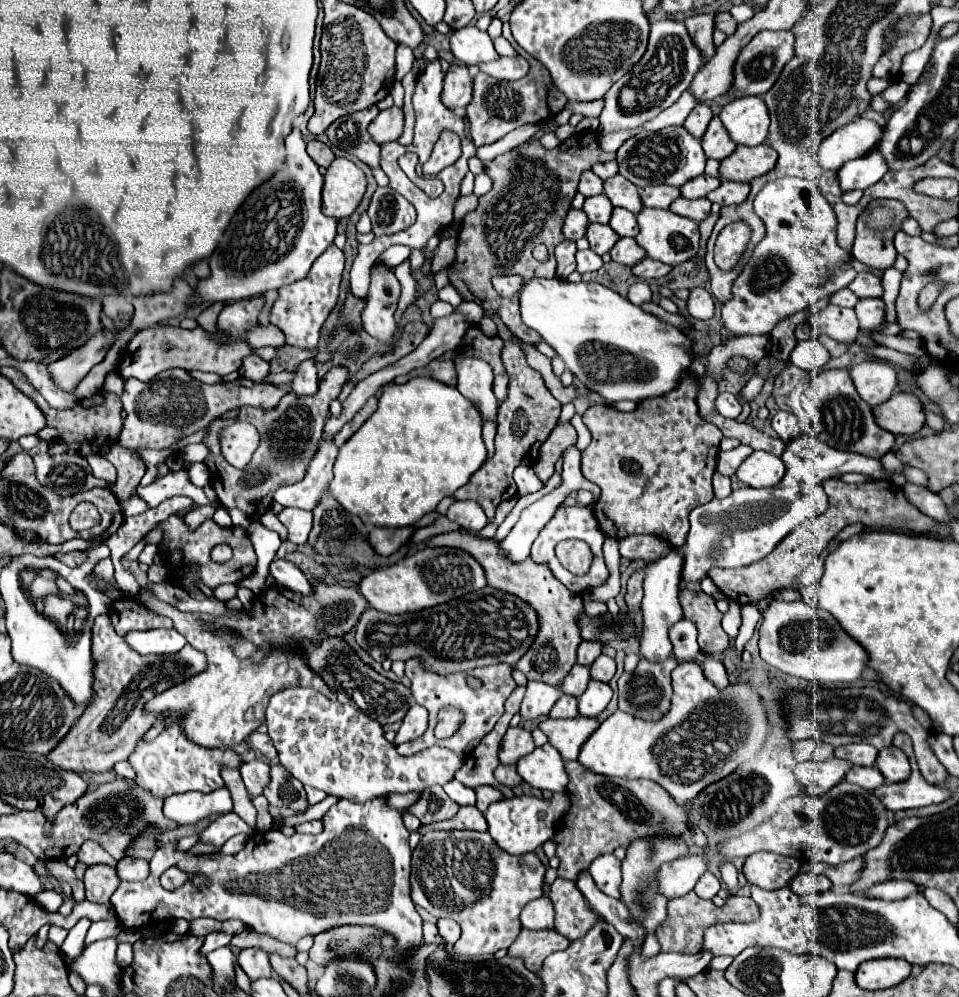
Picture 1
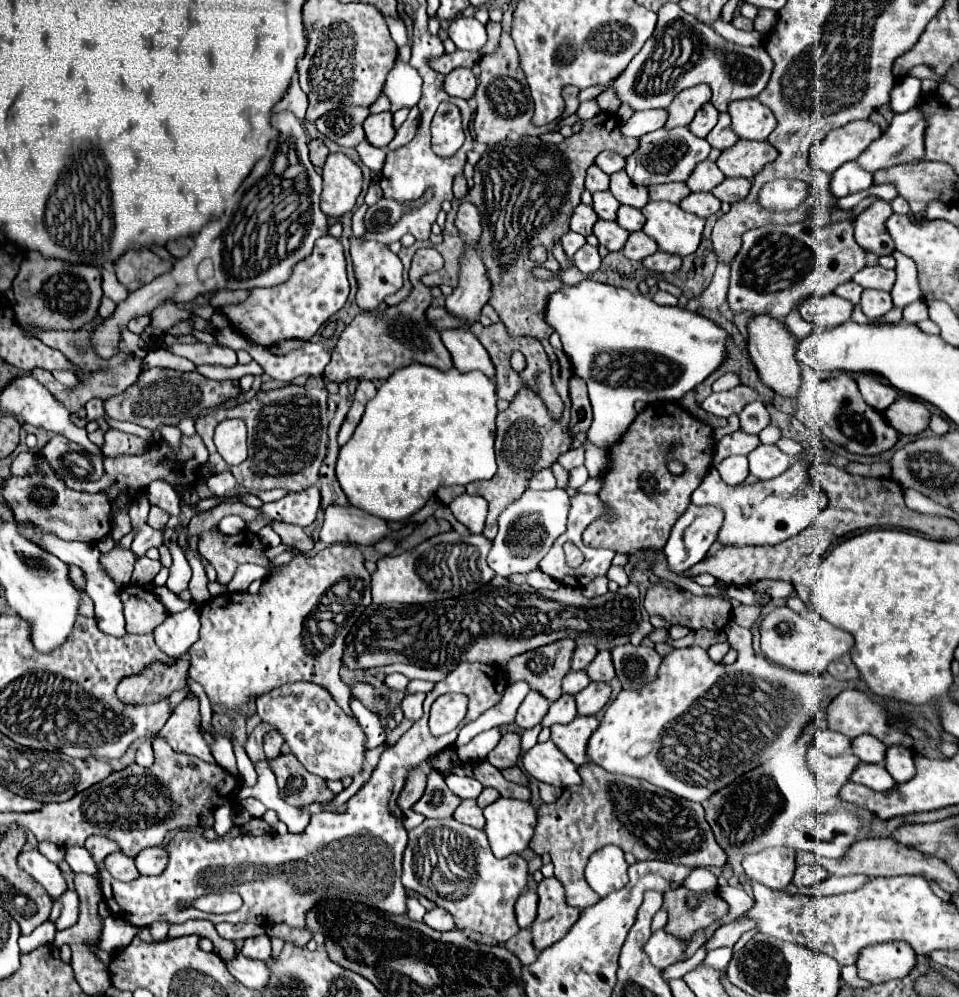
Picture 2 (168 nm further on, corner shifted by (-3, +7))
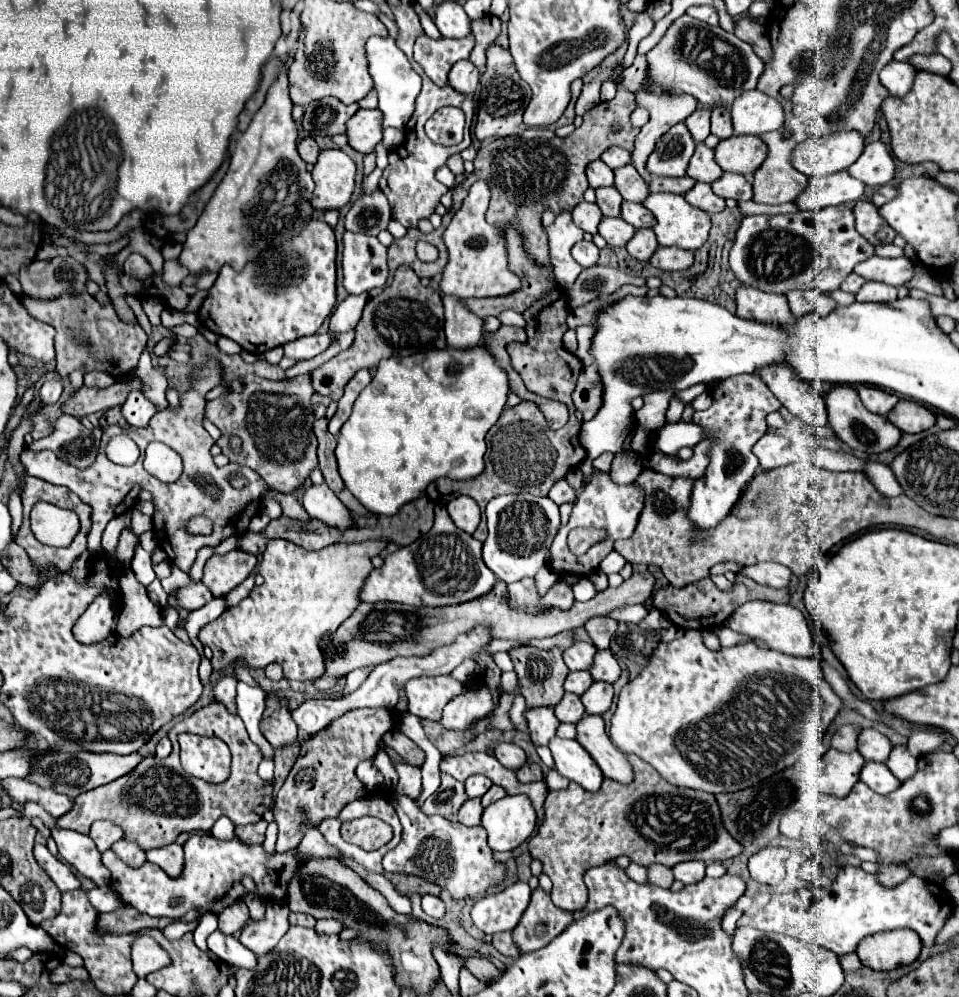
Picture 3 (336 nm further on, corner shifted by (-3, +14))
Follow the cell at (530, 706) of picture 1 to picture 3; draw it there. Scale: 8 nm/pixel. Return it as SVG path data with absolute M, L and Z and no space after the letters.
M539 706L539 708L527 708L525 720L531 732L531 740L535 744L547 744L555 736L555 728L559 726L559 720L553 714L553 708Z

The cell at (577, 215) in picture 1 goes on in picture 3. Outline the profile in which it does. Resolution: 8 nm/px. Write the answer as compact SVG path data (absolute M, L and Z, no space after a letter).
M579 202L575 208L573 208L573 222L581 228L581 230L585 230L585 232L589 232L589 234L597 234L597 226L599 226L599 222L601 222L601 218L603 218L603 214L601 214L601 210L599 210L599 206L597 204L589 204L589 202Z

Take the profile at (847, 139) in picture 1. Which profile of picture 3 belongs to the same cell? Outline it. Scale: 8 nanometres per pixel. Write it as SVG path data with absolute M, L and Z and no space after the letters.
M857 130L807 138L793 150L793 166L809 178L827 176L849 168L861 156L865 142L865 136Z

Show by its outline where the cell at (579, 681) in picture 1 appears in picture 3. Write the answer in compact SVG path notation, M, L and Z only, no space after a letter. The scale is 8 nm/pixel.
M589 670L569 672L569 676L567 676L567 680L565 680L565 690L581 696L581 694L591 686L591 682L593 682L593 678L591 678Z

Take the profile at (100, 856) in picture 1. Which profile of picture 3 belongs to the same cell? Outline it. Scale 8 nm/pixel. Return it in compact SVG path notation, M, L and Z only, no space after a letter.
M93 822L89 836L93 838L99 852L105 852L113 846L113 842L123 838L123 830L119 826L113 826L111 822Z

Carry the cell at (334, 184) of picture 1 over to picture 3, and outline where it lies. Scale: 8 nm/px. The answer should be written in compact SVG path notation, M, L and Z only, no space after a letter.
M321 150L311 174L315 180L311 198L315 210L343 208L351 200L355 190L355 162L343 150Z

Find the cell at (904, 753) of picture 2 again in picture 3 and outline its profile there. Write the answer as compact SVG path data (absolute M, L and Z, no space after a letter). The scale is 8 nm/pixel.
M893 746L889 760L885 762L887 768L891 768L891 772L903 782L907 778L911 778L917 772L917 758L911 756L911 752L907 750L907 746Z

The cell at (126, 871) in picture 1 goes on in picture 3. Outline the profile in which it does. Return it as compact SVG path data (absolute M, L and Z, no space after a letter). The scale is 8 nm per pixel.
M167 844L163 848L147 850L147 862L157 864L163 868L169 876L179 876L179 870L183 868L183 848L179 844Z

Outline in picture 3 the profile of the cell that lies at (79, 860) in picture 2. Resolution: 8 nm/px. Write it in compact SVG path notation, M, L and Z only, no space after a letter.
M27 802L27 806L21 810L19 816L27 816L31 820L33 814L37 818L41 818L45 826L49 826L49 830L53 834L53 840L57 842L59 854L67 864L71 864L79 874L91 878L97 886L105 886L107 884L107 878L111 874L103 866L101 854L99 854L95 842L87 834L77 834L75 830L57 828L55 826L55 818L51 818L41 806L37 806L33 802Z

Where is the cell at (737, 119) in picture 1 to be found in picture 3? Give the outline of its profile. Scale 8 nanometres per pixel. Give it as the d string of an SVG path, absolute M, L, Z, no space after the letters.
M759 90L743 92L731 106L731 118L735 134L759 136L783 126L783 106Z

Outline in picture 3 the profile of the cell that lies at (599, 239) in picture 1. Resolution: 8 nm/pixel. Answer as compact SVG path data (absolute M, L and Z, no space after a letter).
M603 218L599 224L599 234L607 240L609 246L625 246L635 234L635 228L623 218Z

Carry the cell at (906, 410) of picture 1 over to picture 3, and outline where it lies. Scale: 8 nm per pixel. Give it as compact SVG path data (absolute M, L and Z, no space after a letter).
M899 400L895 410L891 410L891 414L887 418L901 432L911 432L911 434L929 430L935 424L933 412L915 400Z

